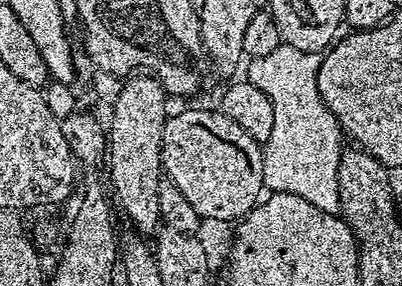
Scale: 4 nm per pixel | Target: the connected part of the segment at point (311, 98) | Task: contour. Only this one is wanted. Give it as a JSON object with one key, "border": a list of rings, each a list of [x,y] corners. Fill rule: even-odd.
{"border":[[[281,44],[261,57],[253,57],[247,62],[246,80],[254,83],[258,91],[266,91],[270,103],[274,103],[274,128],[270,130],[270,139],[263,142],[264,189],[274,193],[298,195],[306,203],[314,203],[318,211],[339,214],[338,199],[338,163],[342,152],[342,130],[334,114],[326,107],[318,91],[318,67],[321,54],[310,51],[298,51],[298,47]]]}

